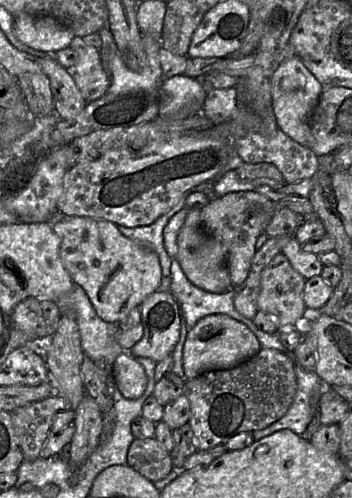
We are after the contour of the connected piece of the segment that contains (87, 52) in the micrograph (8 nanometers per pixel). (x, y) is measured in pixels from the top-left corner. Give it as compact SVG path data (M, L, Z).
M75 36L70 43L77 54L72 77L84 100L89 103L103 97L110 85L110 76L101 60L101 52L89 46L83 37Z

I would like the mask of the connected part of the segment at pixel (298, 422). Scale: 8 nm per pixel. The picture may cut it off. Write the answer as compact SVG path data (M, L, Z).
M295 363L297 391L287 412L271 425L252 432L255 441L269 436L279 430L289 429L303 436L313 417L318 414L319 400L322 394L331 388L316 373L307 371Z

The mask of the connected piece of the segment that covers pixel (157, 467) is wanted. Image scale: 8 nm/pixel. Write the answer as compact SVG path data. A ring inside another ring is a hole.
M134 438L127 452L127 465L151 482L166 478L173 470L170 453L156 438Z

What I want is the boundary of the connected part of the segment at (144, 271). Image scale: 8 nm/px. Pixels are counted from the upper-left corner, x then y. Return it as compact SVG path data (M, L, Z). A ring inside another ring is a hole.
M89 217L59 218L50 223L60 239L60 258L66 271L75 285L85 291L98 317L104 322L119 323L133 308L140 306L148 296L159 290L162 272L157 254L125 237L116 224Z

